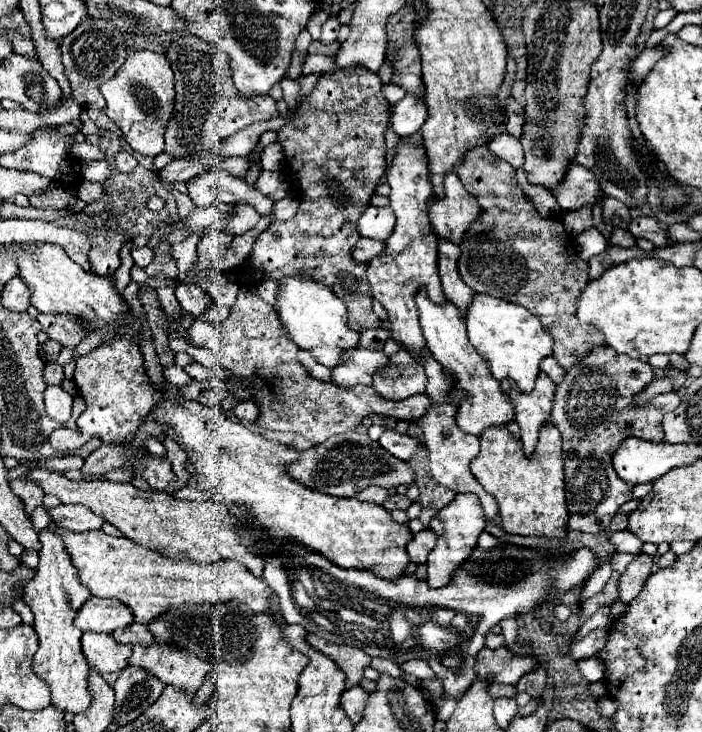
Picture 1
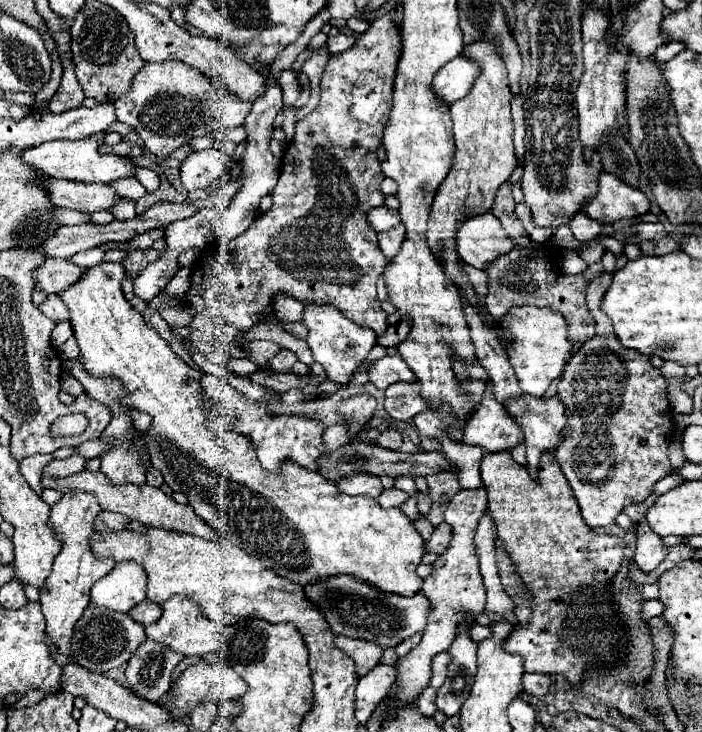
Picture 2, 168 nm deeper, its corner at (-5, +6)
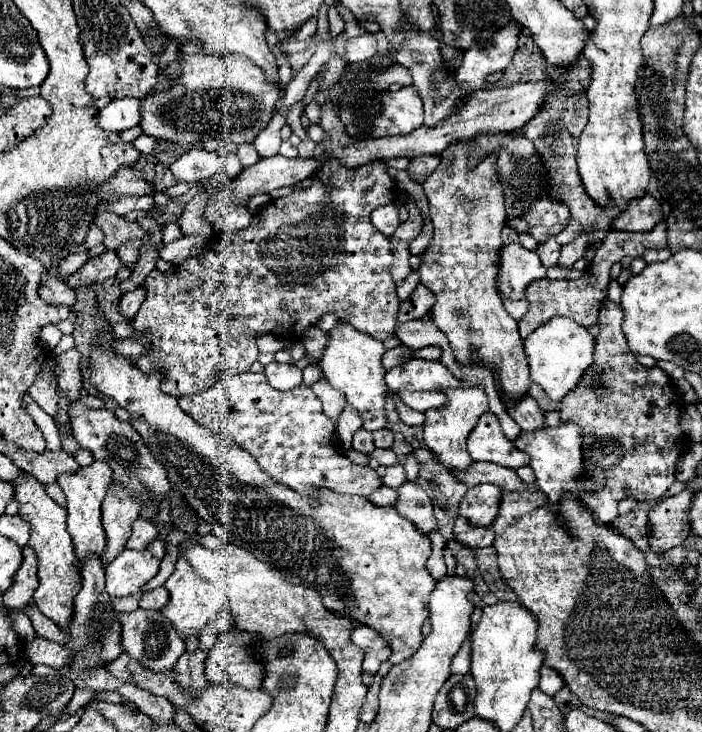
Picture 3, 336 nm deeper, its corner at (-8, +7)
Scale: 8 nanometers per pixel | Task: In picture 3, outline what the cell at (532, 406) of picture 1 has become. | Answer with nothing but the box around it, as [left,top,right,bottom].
[515,421,583,507]

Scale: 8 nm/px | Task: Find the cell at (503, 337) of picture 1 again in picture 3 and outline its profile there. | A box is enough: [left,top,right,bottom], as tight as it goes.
[523,317,595,401]

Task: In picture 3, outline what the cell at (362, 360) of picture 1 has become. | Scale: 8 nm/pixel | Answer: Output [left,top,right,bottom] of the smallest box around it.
[385,359,459,391]

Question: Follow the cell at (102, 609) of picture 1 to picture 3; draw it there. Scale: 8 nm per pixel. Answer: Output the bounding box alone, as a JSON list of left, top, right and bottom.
[105,549,159,597]

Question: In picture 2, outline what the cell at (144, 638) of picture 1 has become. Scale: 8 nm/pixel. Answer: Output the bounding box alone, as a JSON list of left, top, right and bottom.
[128,600,162,626]

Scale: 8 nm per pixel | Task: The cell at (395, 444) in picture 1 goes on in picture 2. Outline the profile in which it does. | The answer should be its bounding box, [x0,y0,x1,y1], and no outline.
[374,430,402,450]

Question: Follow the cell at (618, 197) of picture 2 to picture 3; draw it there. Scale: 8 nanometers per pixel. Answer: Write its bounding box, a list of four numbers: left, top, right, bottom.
[613,193,663,231]

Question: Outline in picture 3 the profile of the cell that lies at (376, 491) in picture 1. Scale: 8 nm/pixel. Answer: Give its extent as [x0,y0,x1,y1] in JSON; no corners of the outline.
[181,373,383,495]

